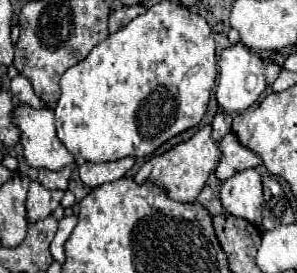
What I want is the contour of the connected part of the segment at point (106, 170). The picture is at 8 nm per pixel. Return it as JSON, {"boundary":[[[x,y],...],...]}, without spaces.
{"boundary":[[[125,157],[109,163],[85,163],[79,167],[79,177],[87,187],[99,187],[103,183],[121,179],[133,167],[133,163],[135,163],[133,157]]]}

